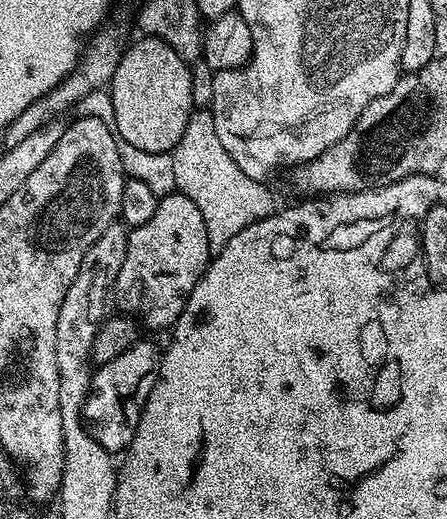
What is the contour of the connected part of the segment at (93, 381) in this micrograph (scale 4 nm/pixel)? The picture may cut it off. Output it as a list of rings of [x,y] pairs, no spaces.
[[[139,338],[135,344],[128,346],[128,350],[124,350],[124,354],[116,354],[112,362],[97,365],[93,369],[90,377],[90,391],[87,392],[86,401],[82,407],[82,418],[86,429],[90,431],[90,437],[100,446],[104,446],[104,450],[112,454],[122,454],[130,447],[132,438],[136,434],[136,426],[140,422],[140,414],[148,402],[148,394],[152,394],[152,386],[156,386],[162,353],[163,349],[157,348],[152,341]]]

